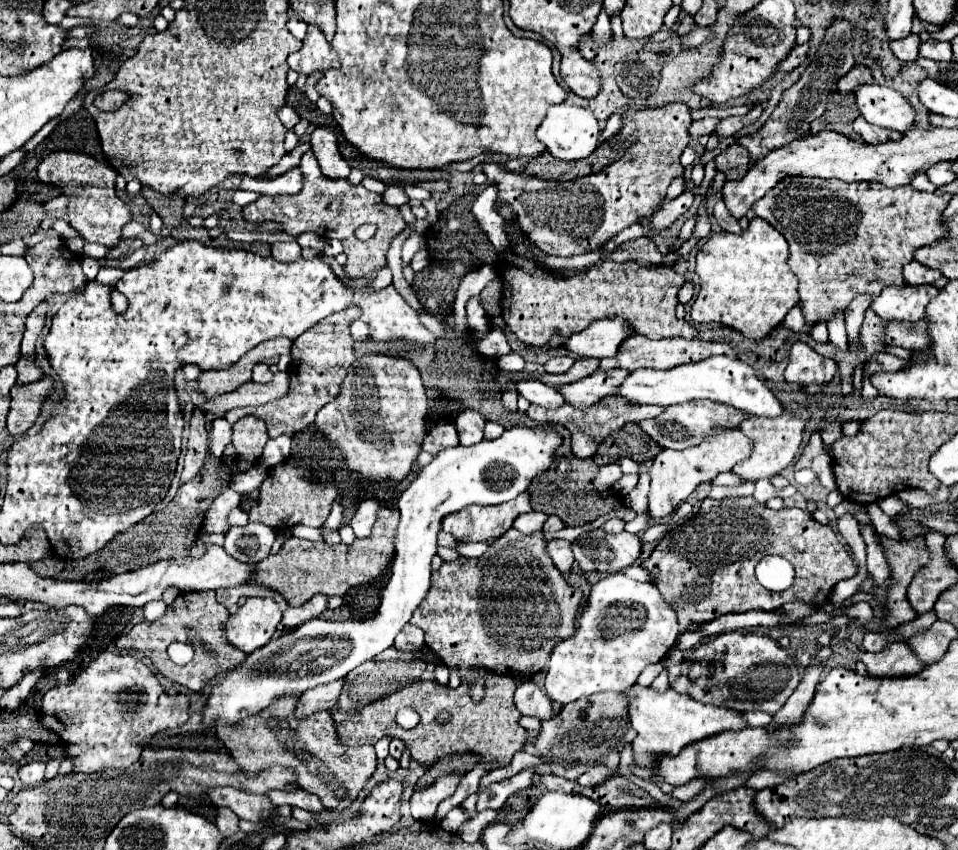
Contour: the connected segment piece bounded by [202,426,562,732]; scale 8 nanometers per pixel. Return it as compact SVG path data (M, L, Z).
M516 426L504 430L496 440L482 440L474 446L458 444L440 450L430 464L418 470L418 476L398 498L400 524L396 530L392 576L370 618L344 622L314 618L248 654L242 664L228 670L226 676L212 686L208 702L202 708L204 730L216 732L218 724L236 726L278 702L282 694L302 694L320 684L340 680L362 662L374 660L374 656L390 648L430 588L430 560L436 554L436 532L440 532L440 520L470 504L502 504L526 492L530 480L552 464L554 450L560 444L562 436L554 430Z

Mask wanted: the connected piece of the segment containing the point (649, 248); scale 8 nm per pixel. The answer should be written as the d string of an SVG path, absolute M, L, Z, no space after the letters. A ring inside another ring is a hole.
M636 238L618 246L608 258L624 262L624 260L638 260L646 266L662 264L662 252L656 248L652 238Z

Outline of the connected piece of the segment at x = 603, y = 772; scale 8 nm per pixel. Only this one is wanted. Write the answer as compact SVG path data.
M598 764L598 766L590 768L588 772L584 772L584 774L578 778L578 784L592 788L592 786L598 786L598 784L602 784L602 782L604 782L608 776L610 776L610 770L608 770L606 766Z

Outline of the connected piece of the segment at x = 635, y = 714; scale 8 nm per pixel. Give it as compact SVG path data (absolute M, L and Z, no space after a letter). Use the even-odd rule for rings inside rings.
M634 682L634 686L628 690L630 706L628 706L628 718L632 728L638 732L638 736L632 742L634 748L634 762L638 766L648 766L650 756L658 754L678 754L686 744L714 736L724 730L740 730L746 728L744 720L738 712L702 704L688 694L676 692L672 686L664 692L654 690L652 686L640 686Z

